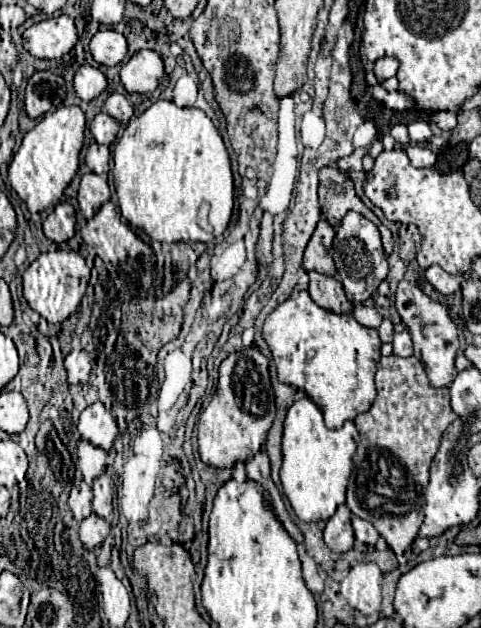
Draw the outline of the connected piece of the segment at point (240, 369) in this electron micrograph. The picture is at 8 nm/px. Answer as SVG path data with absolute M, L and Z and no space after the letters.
M249 347L237 353L231 353L219 367L219 383L215 395L207 409L201 413L197 425L197 443L201 461L213 469L231 469L237 463L247 463L253 455L263 449L267 441L267 433L275 421L275 401L273 401L273 387L269 381L269 361L259 353L257 347Z

